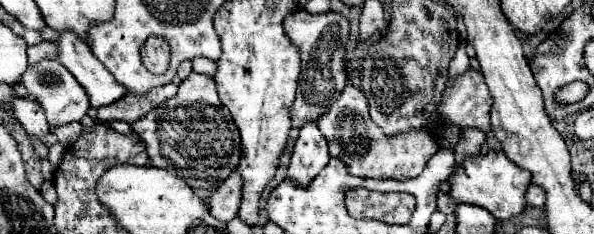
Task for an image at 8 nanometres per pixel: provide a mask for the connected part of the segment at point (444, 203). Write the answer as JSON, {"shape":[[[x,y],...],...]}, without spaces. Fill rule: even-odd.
{"shape":[[[439,192],[437,198],[437,208],[446,215],[454,214],[457,203],[453,201],[447,194]]]}

